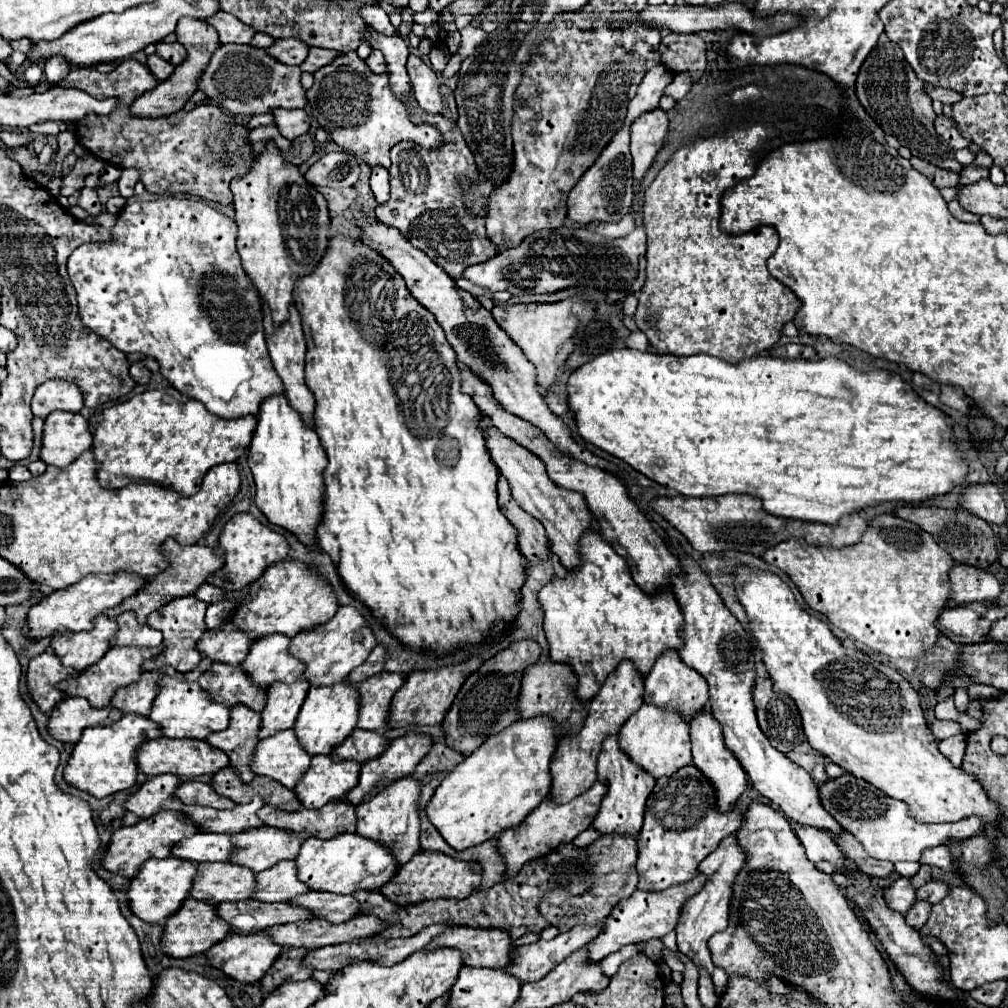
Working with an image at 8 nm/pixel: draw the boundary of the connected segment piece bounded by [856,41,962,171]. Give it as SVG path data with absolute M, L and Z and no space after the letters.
M886 41L878 43L862 63L856 79L856 97L860 105L868 111L868 115L876 121L876 125L882 127L884 133L894 135L900 145L912 151L914 157L920 157L942 169L960 171L962 165L954 159L954 151L934 131L936 115L932 111L932 101L924 95L922 87L924 81L920 81L910 69L902 55L902 49Z

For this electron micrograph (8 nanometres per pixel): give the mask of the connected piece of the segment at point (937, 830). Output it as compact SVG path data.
M842 775L838 779L828 779L820 787L820 801L826 807L826 811L846 829L850 831L864 851L874 859L886 859L886 861L920 861L924 849L948 843L948 841L966 841L978 833L986 831L986 823L982 817L964 817L956 823L920 823L910 817L910 809L904 801L886 797L880 789L876 789L872 783Z

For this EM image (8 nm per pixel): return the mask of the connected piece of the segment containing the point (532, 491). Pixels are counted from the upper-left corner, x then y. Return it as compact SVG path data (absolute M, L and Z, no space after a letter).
M492 427L488 431L486 447L490 451L492 461L500 469L500 473L508 479L516 503L524 511L534 515L538 521L542 521L542 525L544 525L544 529L548 533L548 539L552 541L550 551L560 557L560 563L564 567L568 567L568 569L576 567L578 565L578 541L580 541L580 535L586 529L594 527L594 517L590 515L584 497L580 493L576 493L576 491L568 491L568 489L558 487L556 483L552 483L548 479L548 475L546 475L544 463L534 453L524 449L522 445L510 441L496 427Z

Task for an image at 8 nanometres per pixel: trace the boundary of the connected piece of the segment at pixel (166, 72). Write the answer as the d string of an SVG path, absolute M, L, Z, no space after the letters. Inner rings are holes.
M156 53L150 55L150 57L146 59L146 63L148 63L148 69L150 69L150 71L156 75L156 79L160 79L160 81L168 79L168 77L174 73L174 65L168 63L168 61L164 61L164 59L158 57Z

